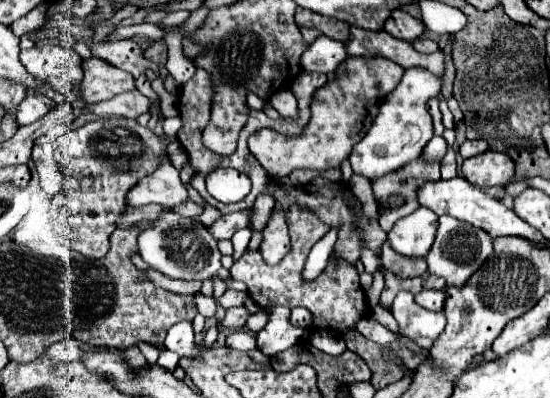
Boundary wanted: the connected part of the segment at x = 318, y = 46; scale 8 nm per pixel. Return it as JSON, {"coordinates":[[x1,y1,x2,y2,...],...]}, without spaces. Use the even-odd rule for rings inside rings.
{"coordinates":[[319,35,307,51,301,55,301,67,305,71,319,71,319,73,333,73,341,59,347,57,347,51,341,41,329,39]]}

